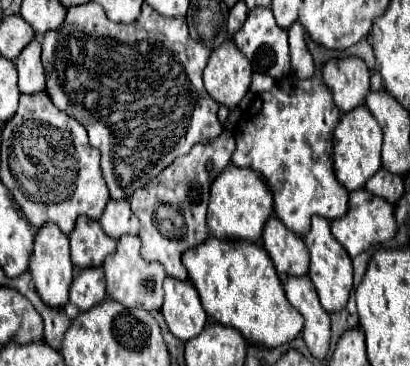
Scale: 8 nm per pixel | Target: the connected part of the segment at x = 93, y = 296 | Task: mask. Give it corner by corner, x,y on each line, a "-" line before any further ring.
85,268
77,270
75,280
71,284
69,302
79,306
83,312
91,310
105,298
105,274
103,268

